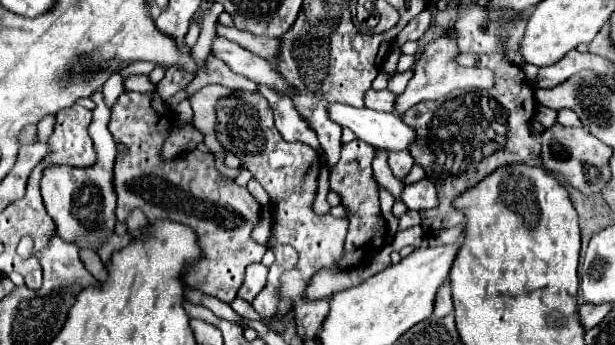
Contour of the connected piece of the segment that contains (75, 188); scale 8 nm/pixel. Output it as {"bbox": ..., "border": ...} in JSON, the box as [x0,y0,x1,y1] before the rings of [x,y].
{"bbox":[40,91,116,252],"border":[[[101,91],[92,96],[96,107],[92,111],[89,135],[97,154],[96,164],[90,168],[51,166],[44,172],[40,192],[50,218],[56,224],[56,232],[64,242],[76,244],[80,250],[98,252],[98,248],[114,234],[116,226],[116,192],[112,190],[112,158],[116,158],[116,146],[108,130],[111,111],[104,102]]]}

